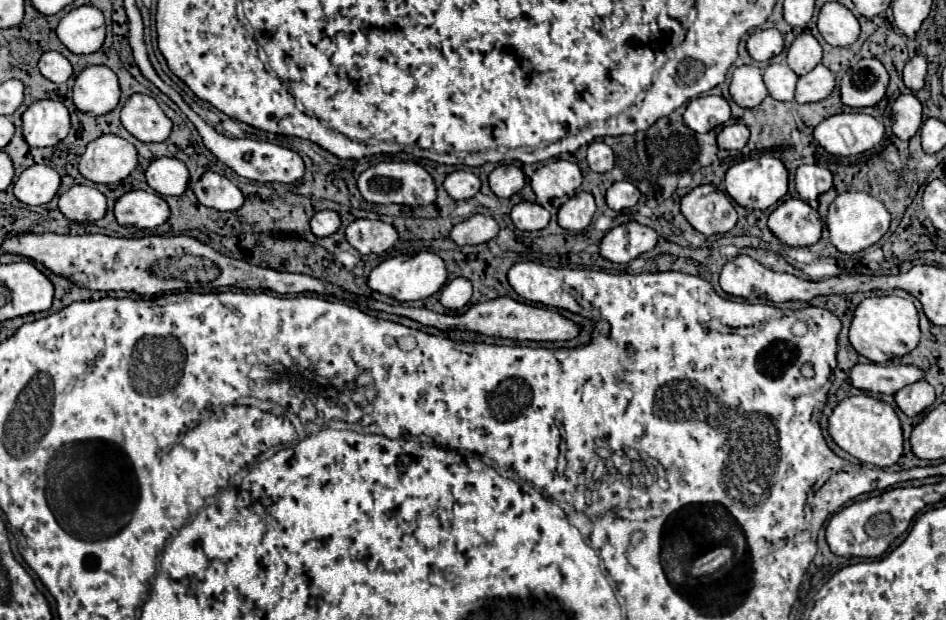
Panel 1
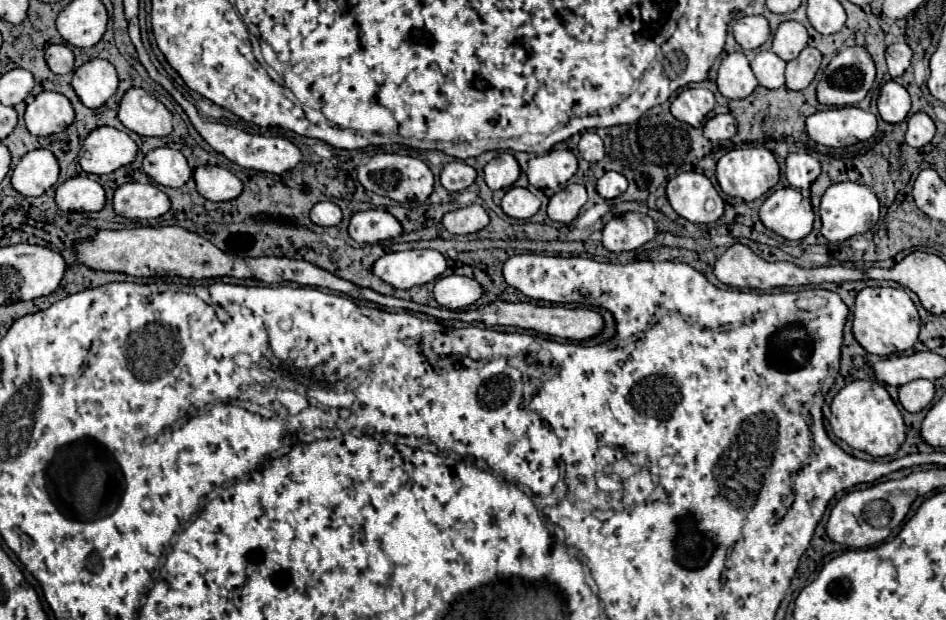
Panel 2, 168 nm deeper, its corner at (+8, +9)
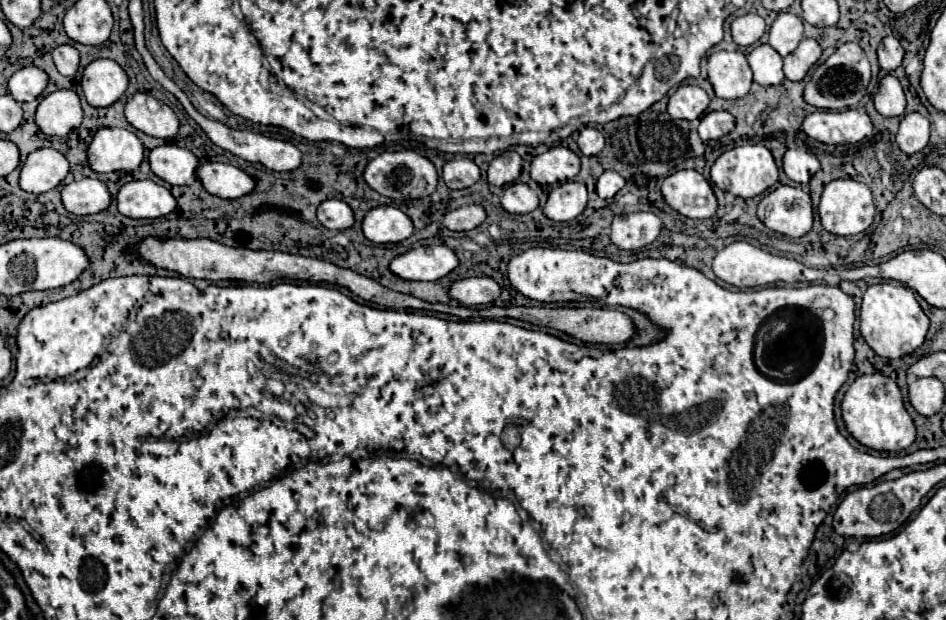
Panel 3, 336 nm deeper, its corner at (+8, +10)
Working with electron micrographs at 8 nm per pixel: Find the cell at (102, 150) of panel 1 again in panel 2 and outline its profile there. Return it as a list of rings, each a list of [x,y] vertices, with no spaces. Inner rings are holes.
[[[98,127],[84,139],[80,165],[86,173],[104,175],[132,163],[136,153],[138,147],[128,133],[114,127]]]

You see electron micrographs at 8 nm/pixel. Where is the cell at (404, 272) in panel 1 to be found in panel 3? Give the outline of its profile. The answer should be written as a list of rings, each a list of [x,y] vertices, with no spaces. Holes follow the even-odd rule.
[[[420,246],[390,262],[390,270],[402,280],[438,280],[458,266],[456,254],[448,246]]]

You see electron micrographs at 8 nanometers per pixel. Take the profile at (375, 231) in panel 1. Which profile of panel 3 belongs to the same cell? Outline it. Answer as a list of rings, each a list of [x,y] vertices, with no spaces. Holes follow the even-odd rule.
[[[394,206],[372,208],[362,220],[362,232],[374,244],[402,242],[412,234],[412,230],[412,220]]]

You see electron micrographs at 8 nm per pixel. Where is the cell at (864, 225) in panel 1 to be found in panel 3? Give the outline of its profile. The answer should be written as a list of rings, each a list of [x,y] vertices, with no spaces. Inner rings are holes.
[[[832,180],[830,184],[826,184],[822,198],[820,198],[820,206],[818,206],[818,214],[822,220],[822,226],[836,236],[852,236],[852,234],[860,234],[864,232],[876,216],[876,206],[874,206],[874,198],[870,188],[864,182],[856,182],[856,180]]]

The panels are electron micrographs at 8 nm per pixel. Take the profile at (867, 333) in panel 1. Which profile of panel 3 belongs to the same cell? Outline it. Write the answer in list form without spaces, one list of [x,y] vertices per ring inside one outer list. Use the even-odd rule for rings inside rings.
[[[874,284],[870,286],[864,296],[862,296],[862,306],[860,306],[860,334],[866,340],[866,344],[882,358],[902,358],[904,354],[912,354],[926,338],[928,332],[928,316],[922,312],[920,304],[914,298],[914,290],[902,284]]]

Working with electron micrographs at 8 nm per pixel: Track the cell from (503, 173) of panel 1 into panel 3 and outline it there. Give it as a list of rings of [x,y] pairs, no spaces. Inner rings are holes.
[[[514,150],[498,154],[488,166],[488,182],[494,186],[506,186],[514,182],[522,172],[522,158]]]

